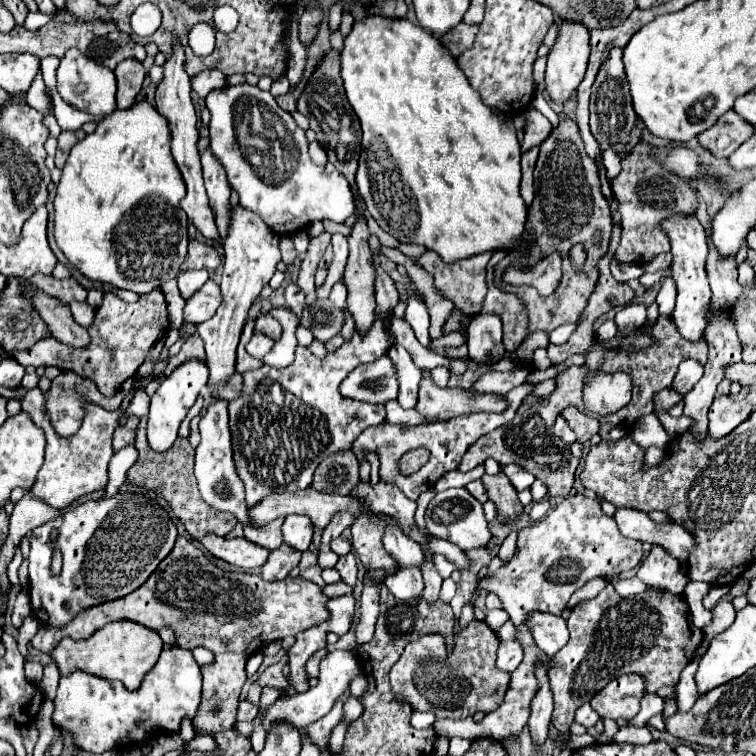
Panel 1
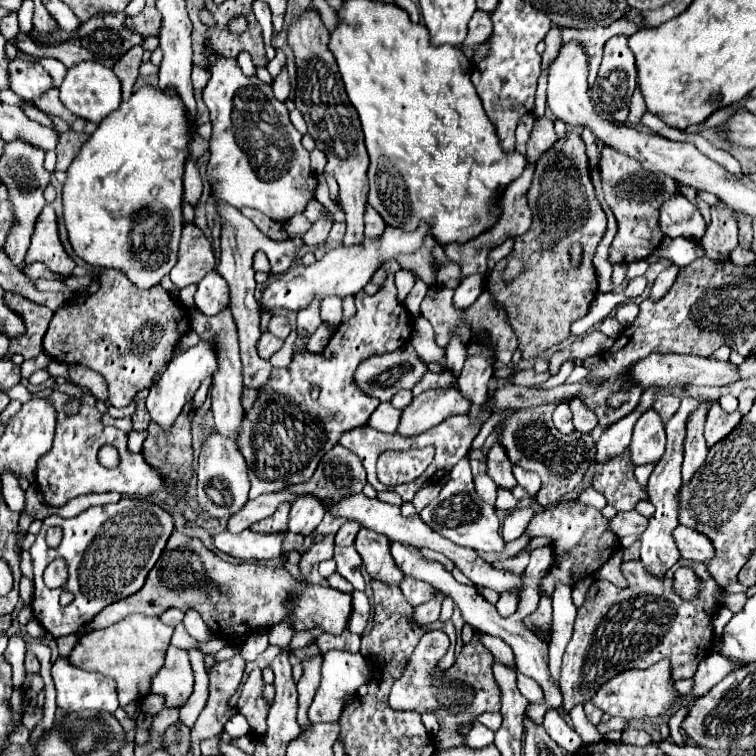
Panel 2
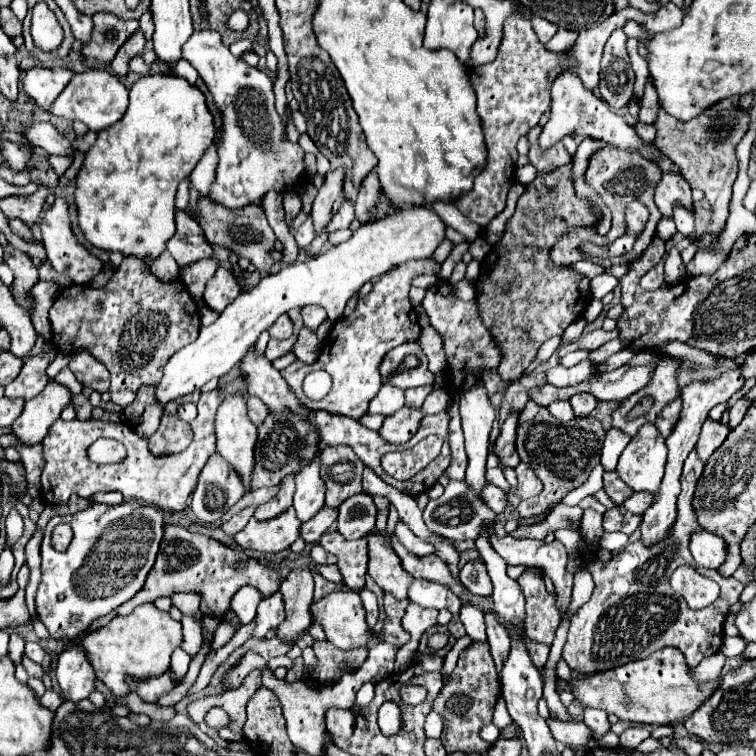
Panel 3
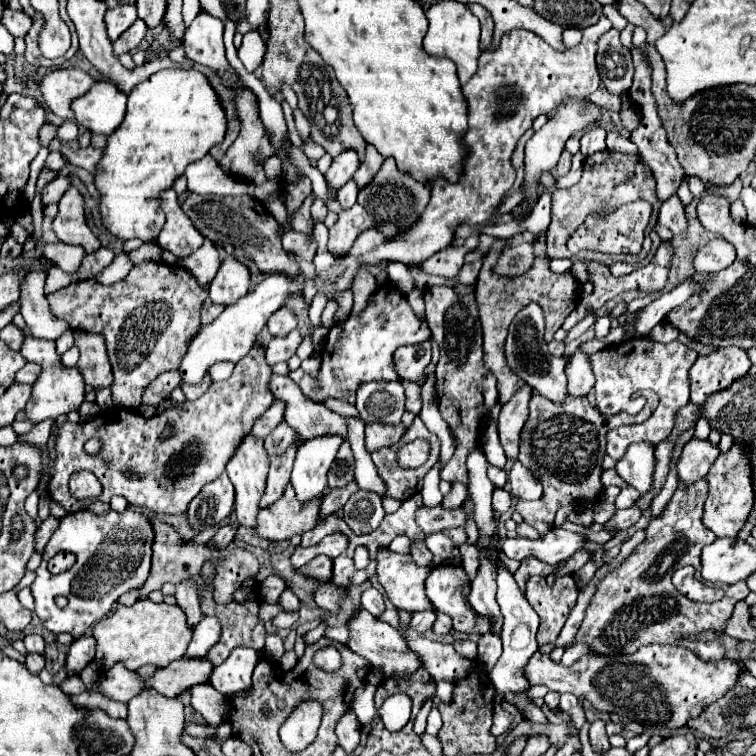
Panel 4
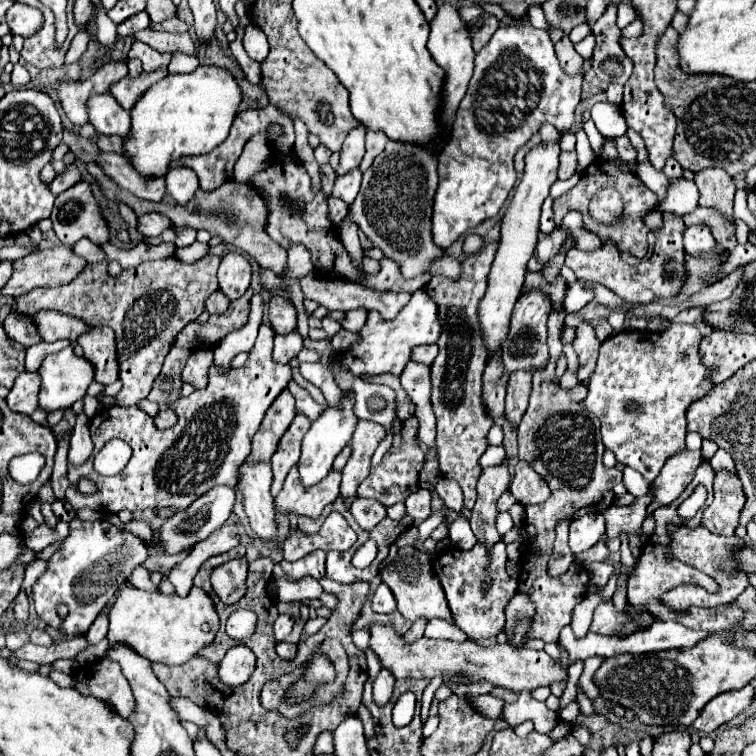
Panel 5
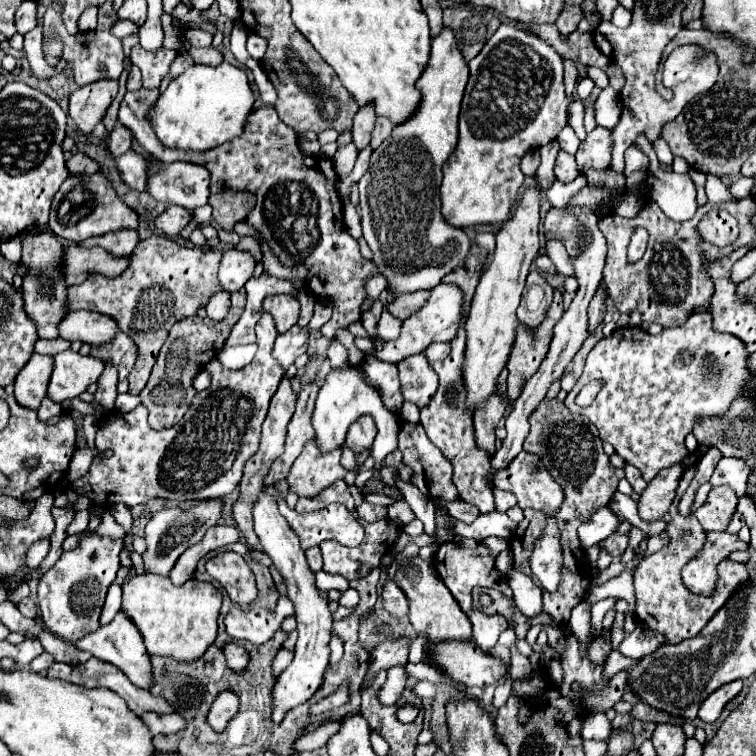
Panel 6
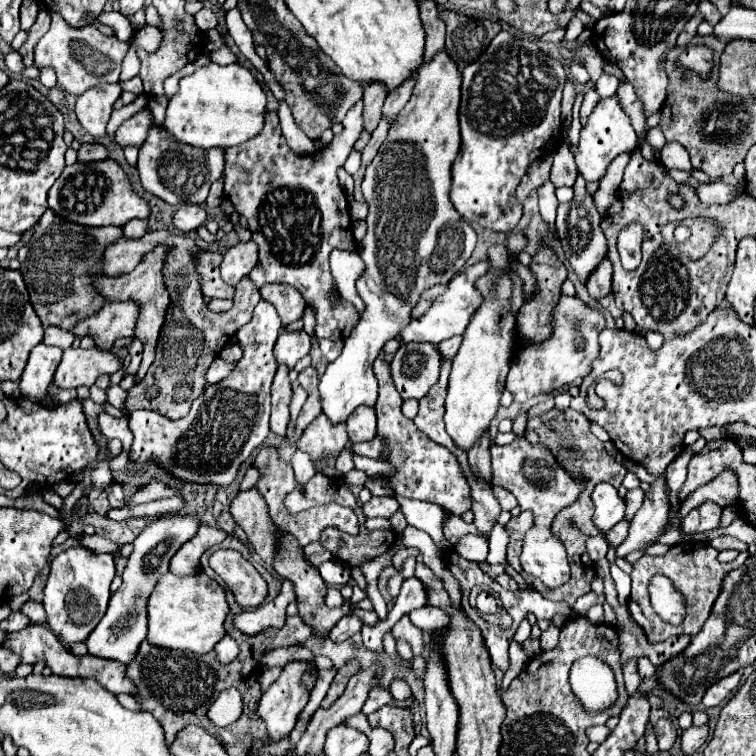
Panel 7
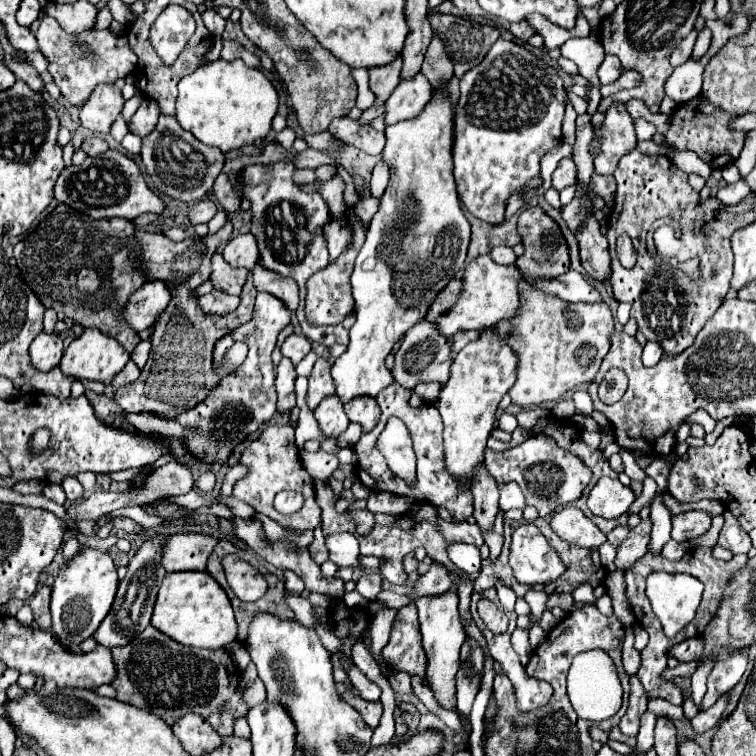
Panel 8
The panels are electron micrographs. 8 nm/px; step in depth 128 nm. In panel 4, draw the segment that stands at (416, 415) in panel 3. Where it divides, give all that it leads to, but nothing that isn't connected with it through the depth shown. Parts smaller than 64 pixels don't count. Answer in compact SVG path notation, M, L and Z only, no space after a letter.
M366 424L366 450L374 452L384 446L394 446L404 436L404 424Z

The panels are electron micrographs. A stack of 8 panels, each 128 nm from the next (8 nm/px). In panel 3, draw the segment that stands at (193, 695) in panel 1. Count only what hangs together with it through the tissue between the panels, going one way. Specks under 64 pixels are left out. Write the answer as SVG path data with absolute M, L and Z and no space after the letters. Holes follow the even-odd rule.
M80 644L68 646L60 652L56 664L56 680L64 700L70 702L80 702L96 690L94 670ZM178 648L172 654L172 662L170 662L170 672L172 672L172 680L176 680L176 684L180 684L188 672L190 666L190 656L186 652L182 652L182 648Z

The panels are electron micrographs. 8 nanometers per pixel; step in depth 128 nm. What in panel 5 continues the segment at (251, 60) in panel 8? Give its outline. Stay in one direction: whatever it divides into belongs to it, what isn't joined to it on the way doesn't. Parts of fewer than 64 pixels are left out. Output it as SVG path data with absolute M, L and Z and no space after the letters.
M142 30L134 34L136 40L146 42L148 46L152 46L158 52L188 52L194 54L196 52L196 44L192 42L190 34L170 34L170 32L156 32L156 30Z

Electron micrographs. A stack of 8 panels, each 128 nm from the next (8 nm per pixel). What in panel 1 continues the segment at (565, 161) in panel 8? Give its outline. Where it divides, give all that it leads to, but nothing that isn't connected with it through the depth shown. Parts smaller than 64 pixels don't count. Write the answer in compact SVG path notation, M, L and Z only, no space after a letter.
M532 106L524 110L524 116L526 116L526 128L524 128L522 150L528 150L532 146L542 144L548 138L548 134L552 132L552 124L550 124L550 120L544 114L540 114Z

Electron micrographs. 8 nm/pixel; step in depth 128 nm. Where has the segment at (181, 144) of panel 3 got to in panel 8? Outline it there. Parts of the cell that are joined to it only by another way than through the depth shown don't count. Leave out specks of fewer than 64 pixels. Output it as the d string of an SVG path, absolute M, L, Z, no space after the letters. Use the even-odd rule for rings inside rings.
M216 60L196 68L178 84L176 120L202 144L216 146L222 152L238 150L246 144L258 146L270 132L276 110L278 92L274 84L258 68L248 68L242 60ZM202 200L202 202L196 202L190 210L188 210L188 220L192 224L204 224L208 222L212 216L216 214L216 206L212 200Z

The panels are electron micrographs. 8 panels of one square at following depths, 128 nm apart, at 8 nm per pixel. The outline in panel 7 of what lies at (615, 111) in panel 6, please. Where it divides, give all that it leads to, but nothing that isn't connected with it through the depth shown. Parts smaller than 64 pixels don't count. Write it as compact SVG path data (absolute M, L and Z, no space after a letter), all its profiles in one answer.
M600 76L598 82L596 82L596 92L602 96L602 98L610 98L616 94L616 88L618 88L618 78L616 76Z

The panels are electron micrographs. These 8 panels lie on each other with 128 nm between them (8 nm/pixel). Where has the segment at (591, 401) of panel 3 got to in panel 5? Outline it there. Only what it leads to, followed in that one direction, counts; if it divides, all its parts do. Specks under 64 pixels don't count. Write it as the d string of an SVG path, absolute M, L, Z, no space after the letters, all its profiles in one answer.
M588 322L580 324L580 328L576 328L576 340L572 342L572 348L578 354L576 378L580 380L580 384L588 384L588 376L594 372L598 348L600 348L598 338L594 336L594 328Z

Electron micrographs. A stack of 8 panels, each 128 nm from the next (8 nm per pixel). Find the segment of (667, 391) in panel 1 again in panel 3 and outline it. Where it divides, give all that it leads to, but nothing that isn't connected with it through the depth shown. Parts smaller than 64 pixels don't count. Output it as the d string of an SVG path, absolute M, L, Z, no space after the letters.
M676 398L676 400L672 400L670 404L666 404L666 406L662 408L660 416L656 418L656 428L658 428L664 436L668 436L668 434L672 432L672 428L676 426L676 422L678 422L678 418L680 418L680 408L682 408L682 400Z

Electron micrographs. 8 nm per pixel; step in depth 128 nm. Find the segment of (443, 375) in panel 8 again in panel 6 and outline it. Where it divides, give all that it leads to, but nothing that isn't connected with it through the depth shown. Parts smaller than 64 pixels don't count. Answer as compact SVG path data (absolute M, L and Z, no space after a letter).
M416 354L402 360L398 370L404 400L416 404L418 408L424 408L438 388L438 376L428 364L428 360L422 354Z

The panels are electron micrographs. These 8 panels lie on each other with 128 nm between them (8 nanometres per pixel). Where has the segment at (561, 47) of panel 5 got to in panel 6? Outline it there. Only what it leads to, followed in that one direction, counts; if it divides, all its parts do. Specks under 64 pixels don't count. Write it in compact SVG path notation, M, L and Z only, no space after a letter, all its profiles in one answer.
M564 60L564 84L566 84L566 92L568 92L568 96L574 94L574 90L576 90L576 82L578 82L576 60Z

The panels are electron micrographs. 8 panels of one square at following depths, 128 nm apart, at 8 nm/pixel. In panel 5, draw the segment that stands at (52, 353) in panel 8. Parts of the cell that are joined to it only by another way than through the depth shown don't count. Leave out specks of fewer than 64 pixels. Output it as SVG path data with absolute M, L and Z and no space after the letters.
M22 372L10 394L6 396L6 404L12 412L18 414L32 414L36 410L36 394L40 392L40 376L38 372Z

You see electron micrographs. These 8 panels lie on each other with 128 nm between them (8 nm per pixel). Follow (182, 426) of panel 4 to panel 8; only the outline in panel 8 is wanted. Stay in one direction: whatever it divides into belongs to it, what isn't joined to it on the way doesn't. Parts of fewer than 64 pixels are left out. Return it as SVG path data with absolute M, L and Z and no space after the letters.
M258 292L256 306L254 306L254 318L252 318L252 340L250 340L250 324L242 324L232 332L232 338L238 342L248 344L248 356L244 364L236 370L236 374L226 376L196 408L182 412L176 422L180 422L186 428L196 428L194 434L186 434L184 442L188 452L202 460L204 464L226 464L234 448L252 432L258 432L262 424L266 424L276 410L276 390L274 390L274 366L272 366L272 350L276 346L276 338L280 330L290 324L290 312L286 306L266 294Z

